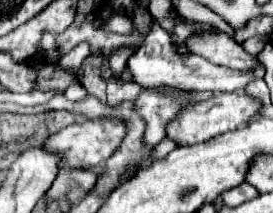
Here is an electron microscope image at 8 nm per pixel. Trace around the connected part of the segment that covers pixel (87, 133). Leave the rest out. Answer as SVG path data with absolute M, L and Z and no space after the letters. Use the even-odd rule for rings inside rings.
M102 117L102 119L82 119L78 123L72 123L64 127L62 131L48 137L44 147L50 147L50 151L58 151L62 155L62 163L74 163L74 167L104 167L110 155L120 147L122 139L126 135L126 125L118 117Z

